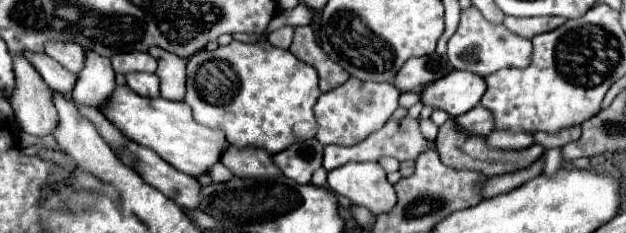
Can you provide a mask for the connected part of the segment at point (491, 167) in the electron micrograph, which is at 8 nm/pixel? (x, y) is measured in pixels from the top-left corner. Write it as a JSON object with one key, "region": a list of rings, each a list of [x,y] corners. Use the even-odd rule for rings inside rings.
{"region":[[[448,118],[438,132],[436,138],[436,150],[440,154],[440,160],[456,170],[476,170],[480,174],[490,176],[498,176],[498,174],[508,174],[508,172],[516,172],[522,170],[526,166],[530,166],[532,162],[538,160],[538,156],[544,154],[544,148],[538,144],[532,144],[526,150],[498,150],[498,148],[490,148],[486,144],[486,138],[478,138],[478,136],[470,136],[464,130],[458,128],[454,118]]]}

